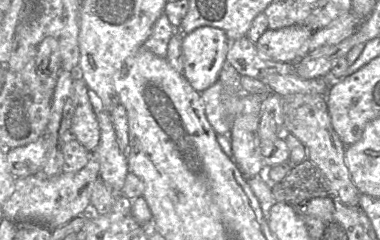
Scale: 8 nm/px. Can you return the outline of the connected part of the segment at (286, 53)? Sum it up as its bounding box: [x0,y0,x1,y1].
[256,25,313,63]

